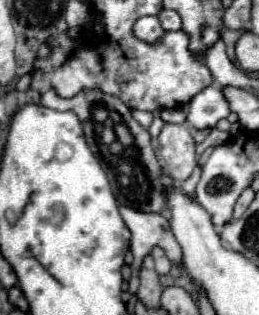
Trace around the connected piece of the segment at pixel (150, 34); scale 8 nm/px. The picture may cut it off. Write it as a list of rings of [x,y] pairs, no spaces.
[[[142,16],[134,24],[134,36],[144,42],[156,42],[164,34],[158,16]]]

